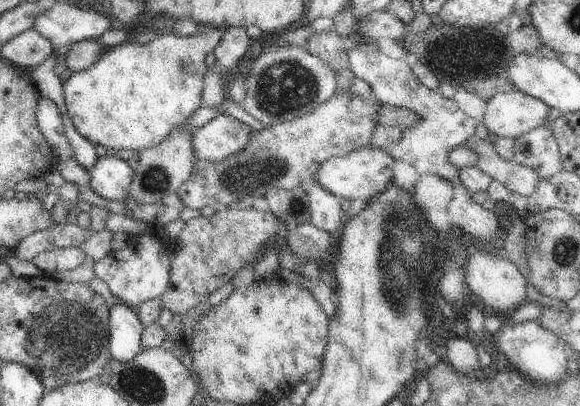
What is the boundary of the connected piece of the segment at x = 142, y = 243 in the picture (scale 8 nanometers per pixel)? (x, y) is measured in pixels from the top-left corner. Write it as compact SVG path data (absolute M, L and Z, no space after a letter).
M141 235L138 237L136 253L128 261L116 261L112 255L108 254L94 264L93 270L96 278L103 279L118 301L128 304L137 310L144 302L162 297L169 288L169 277L173 254L166 253L168 249L163 246L158 237L154 235Z

